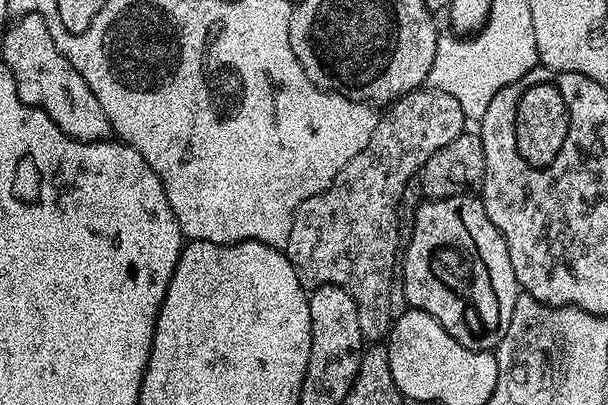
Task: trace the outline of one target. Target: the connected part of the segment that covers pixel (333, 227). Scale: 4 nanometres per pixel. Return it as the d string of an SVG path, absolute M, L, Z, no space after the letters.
M429 87L406 93L393 102L389 109L390 114L379 120L364 151L360 151L356 159L342 168L340 175L336 175L336 179L324 192L300 203L300 207L294 212L292 235L288 235L288 243L284 246L285 260L289 261L290 268L296 271L299 282L307 290L313 291L319 285L338 285L352 295L356 311L360 315L360 331L370 343L381 342L389 334L392 324L388 291L396 281L396 258L400 253L398 206L402 204L406 183L415 180L424 163L428 163L428 159L432 159L432 155L436 155L440 147L459 137L468 125L460 103L452 99L452 95L444 95Z

